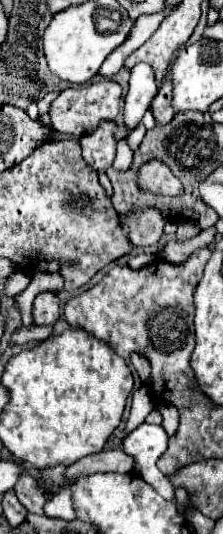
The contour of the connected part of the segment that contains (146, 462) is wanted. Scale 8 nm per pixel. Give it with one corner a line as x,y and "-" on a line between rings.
142,423
132,433
126,435
122,449
130,453
136,461
136,471
140,477
150,483
164,499
174,499
174,487
170,487
170,479
158,471
156,461
168,447
168,433
162,425

